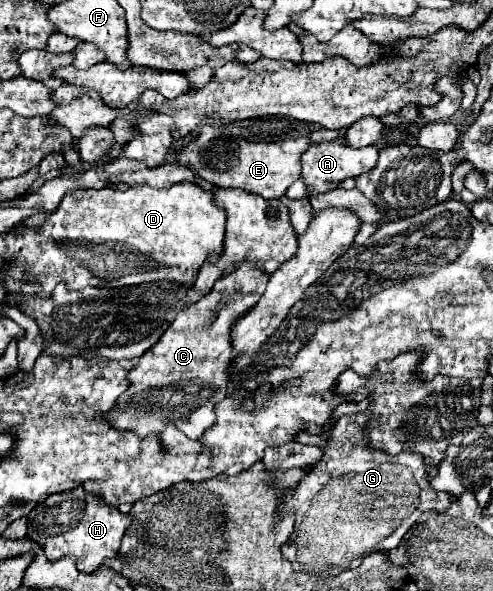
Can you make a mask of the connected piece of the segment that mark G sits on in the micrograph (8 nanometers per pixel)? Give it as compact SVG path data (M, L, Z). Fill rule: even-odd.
M369 411L355 413L355 415L343 415L337 425L333 425L329 439L325 439L325 447L321 449L321 459L307 467L309 473L305 473L299 481L299 485L291 493L285 493L279 505L279 513L289 515L293 513L297 517L297 531L289 537L285 545L281 545L281 553L287 561L293 563L295 571L307 573L307 575L333 575L335 569L347 571L357 569L361 561L376 551L389 551L401 542L403 533L419 519L419 515L427 509L443 511L453 501L451 495L439 493L431 489L427 475L423 473L423 455L419 453L399 453L399 455L387 455L383 451L371 451L367 447L369 437L363 431L365 423L369 419Z

